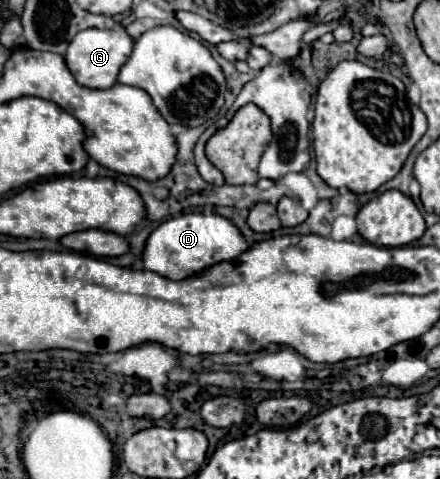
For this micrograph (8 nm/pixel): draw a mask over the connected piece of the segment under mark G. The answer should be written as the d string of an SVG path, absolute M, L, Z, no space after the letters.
M87 28L81 30L67 46L65 52L65 64L69 72L75 76L75 80L85 88L111 88L117 82L119 68L123 62L127 62L131 54L133 38L123 30L99 30L99 28Z

